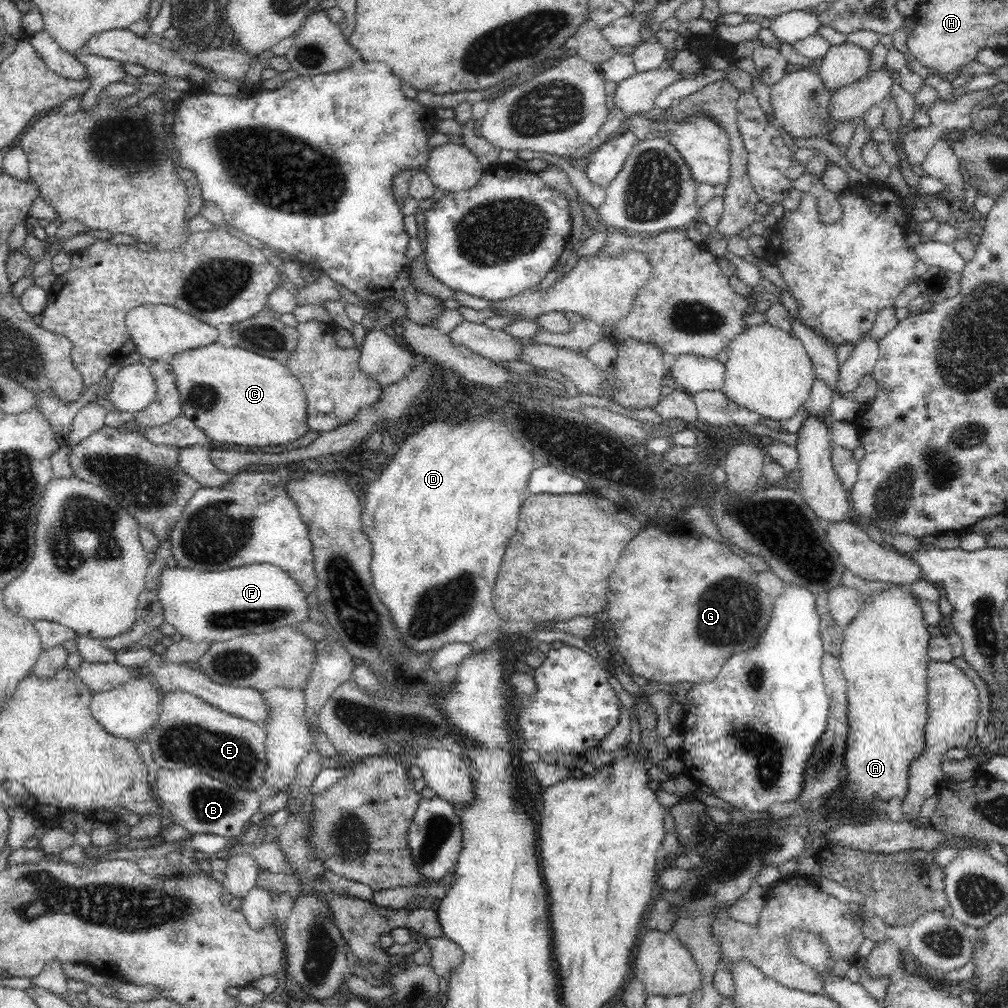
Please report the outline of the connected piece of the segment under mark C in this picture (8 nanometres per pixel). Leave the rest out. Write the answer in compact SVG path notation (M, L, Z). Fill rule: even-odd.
M220 339L170 357L169 367L175 374L182 414L213 442L221 445L236 444L253 450L258 447L288 445L310 432L305 390L292 371L274 359Z

